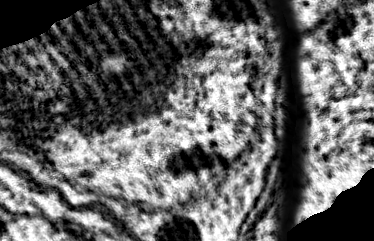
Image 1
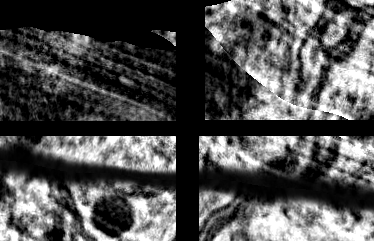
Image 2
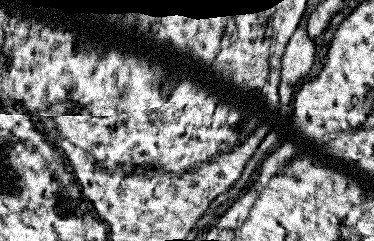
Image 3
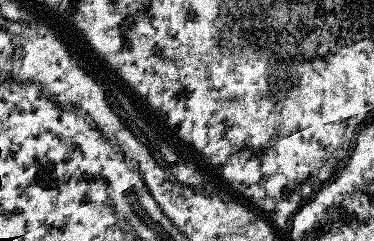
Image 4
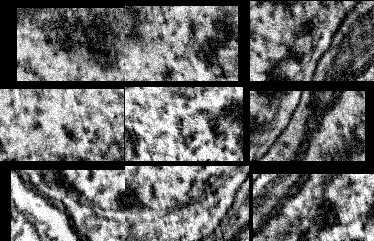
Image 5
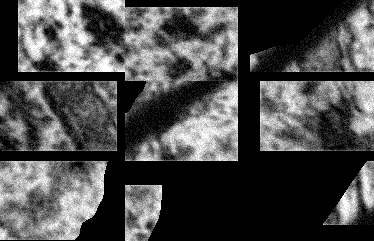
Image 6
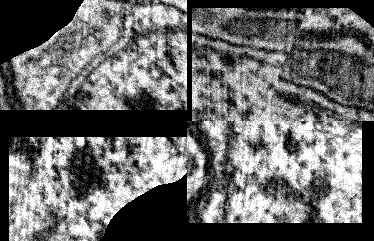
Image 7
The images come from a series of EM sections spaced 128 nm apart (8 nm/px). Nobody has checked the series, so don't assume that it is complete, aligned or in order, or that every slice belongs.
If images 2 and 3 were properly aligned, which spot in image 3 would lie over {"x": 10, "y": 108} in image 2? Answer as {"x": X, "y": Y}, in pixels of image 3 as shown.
{"x": 12, "y": 22}

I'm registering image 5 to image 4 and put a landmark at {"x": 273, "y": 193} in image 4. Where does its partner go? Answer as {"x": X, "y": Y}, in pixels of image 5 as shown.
{"x": 77, "y": 179}

